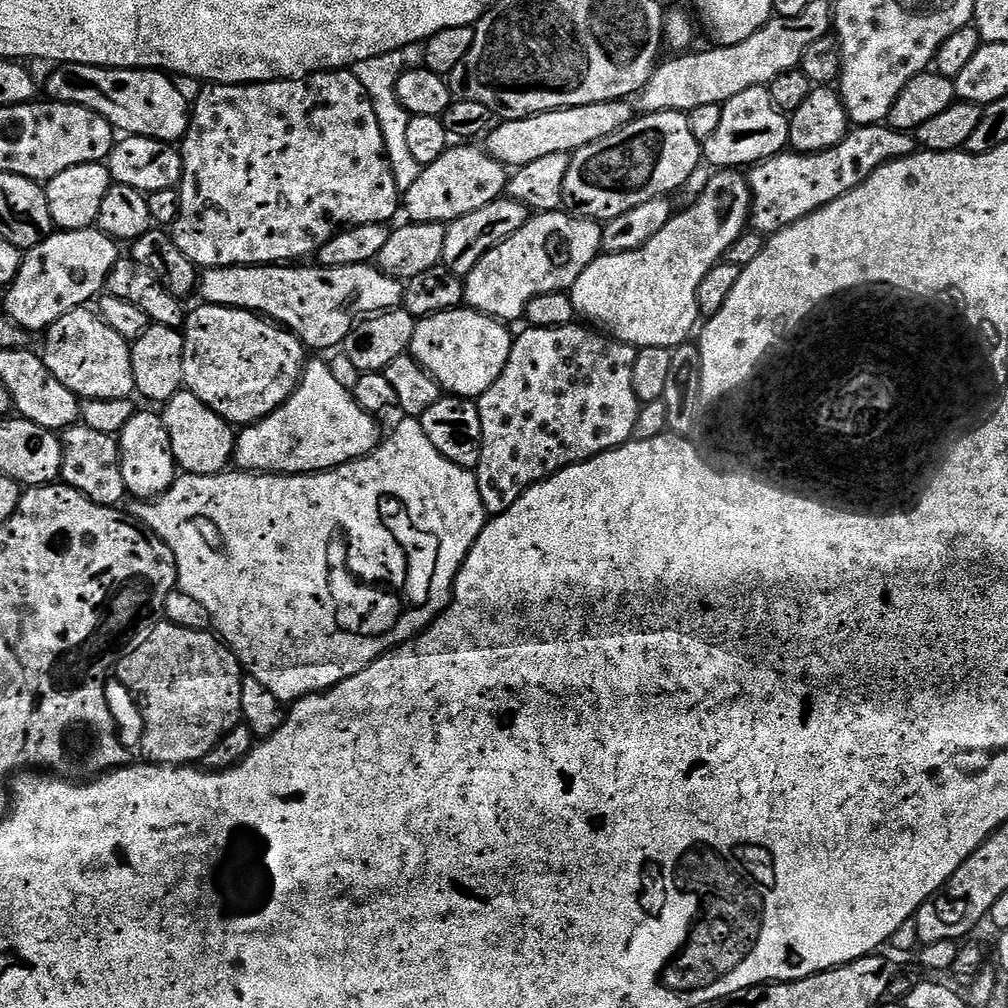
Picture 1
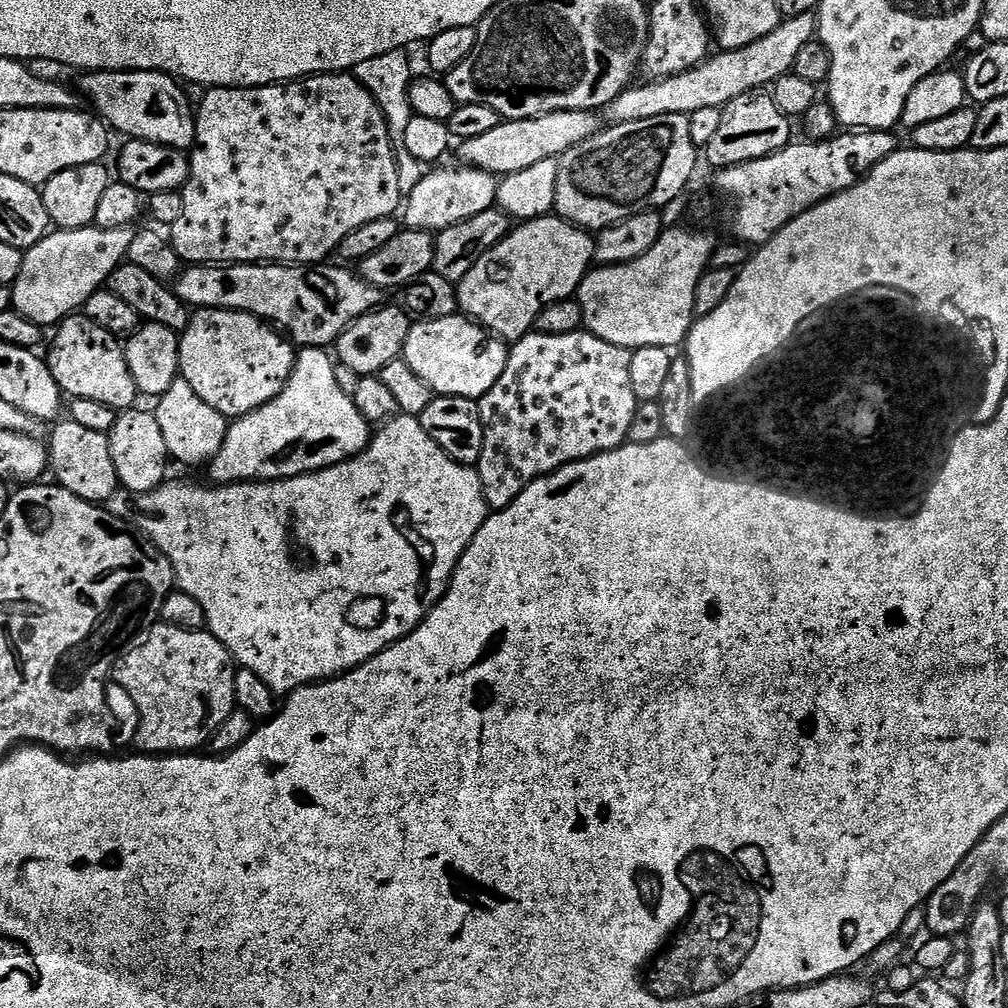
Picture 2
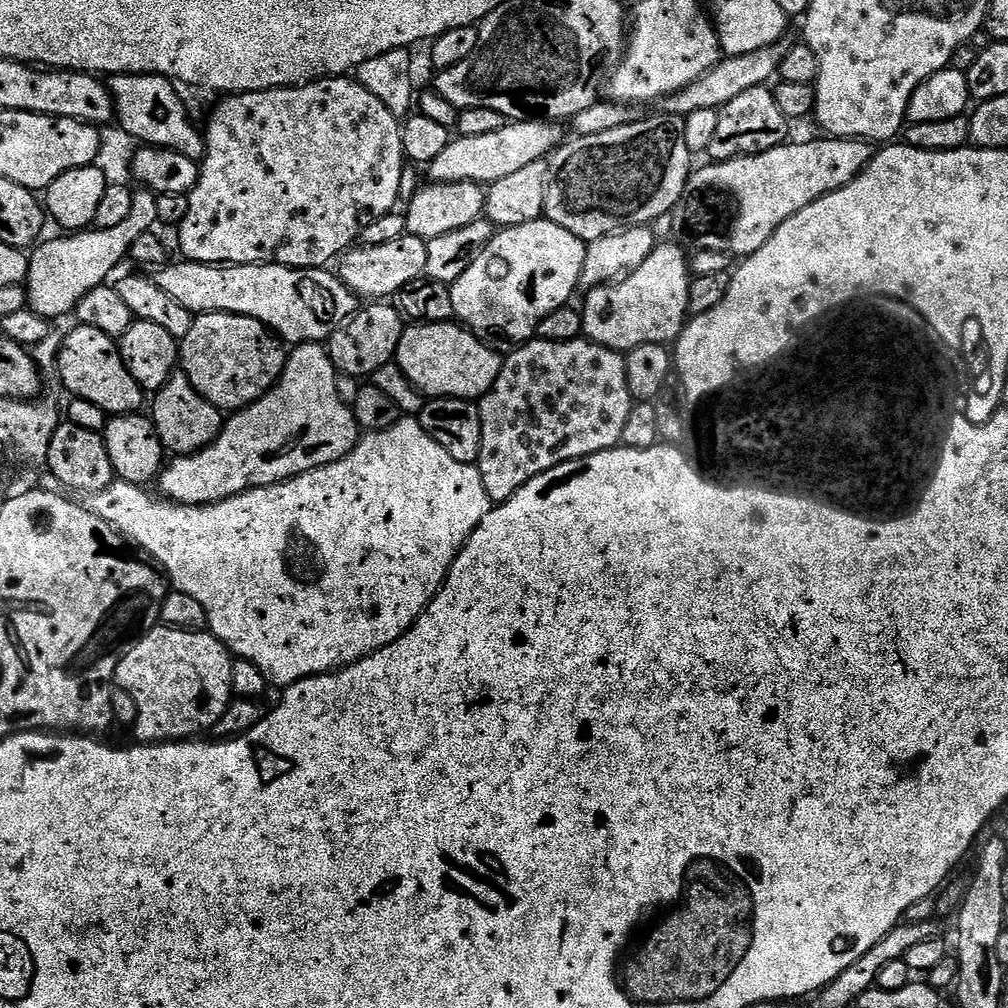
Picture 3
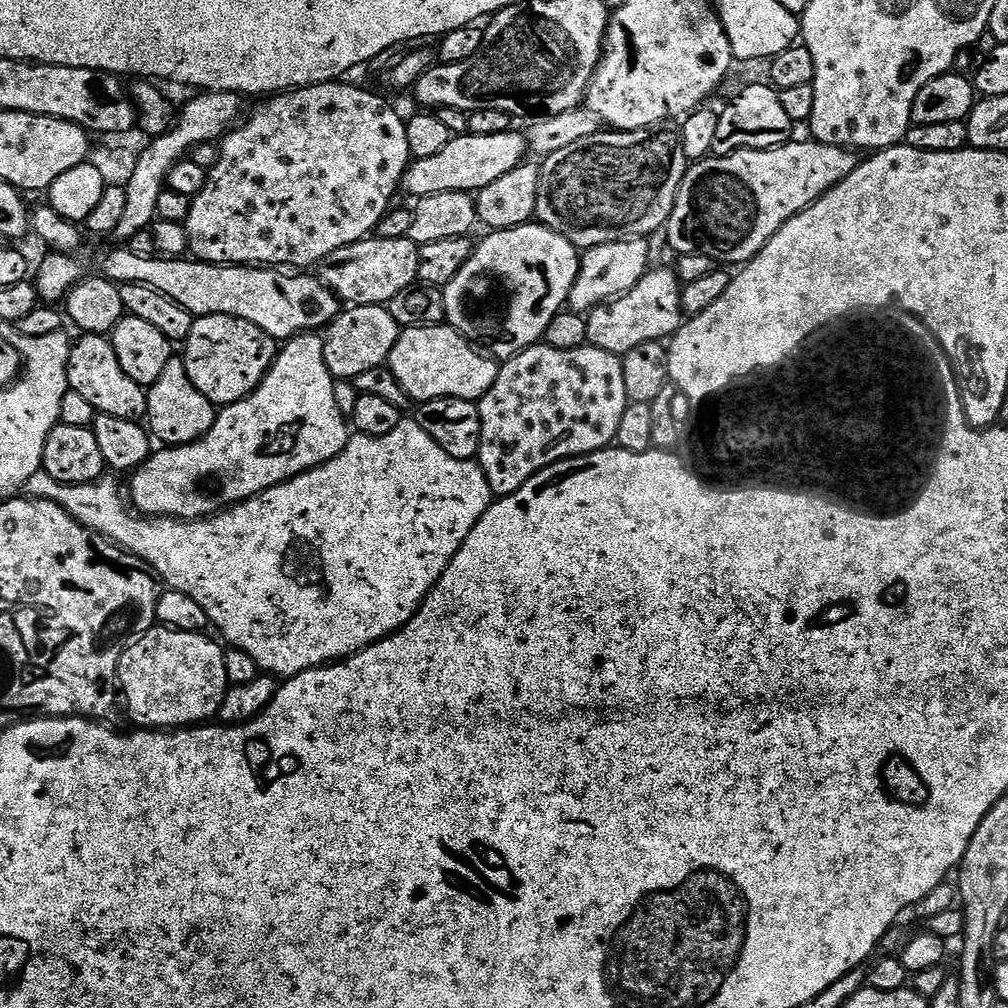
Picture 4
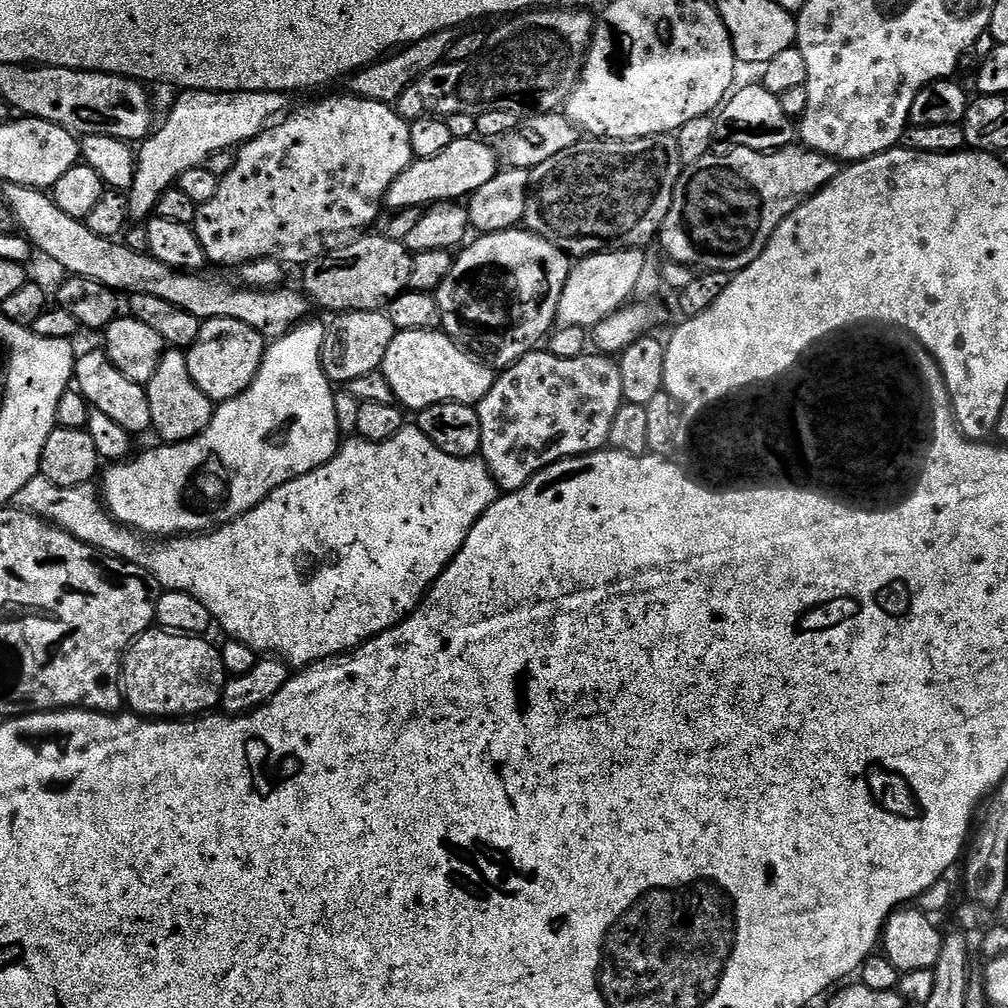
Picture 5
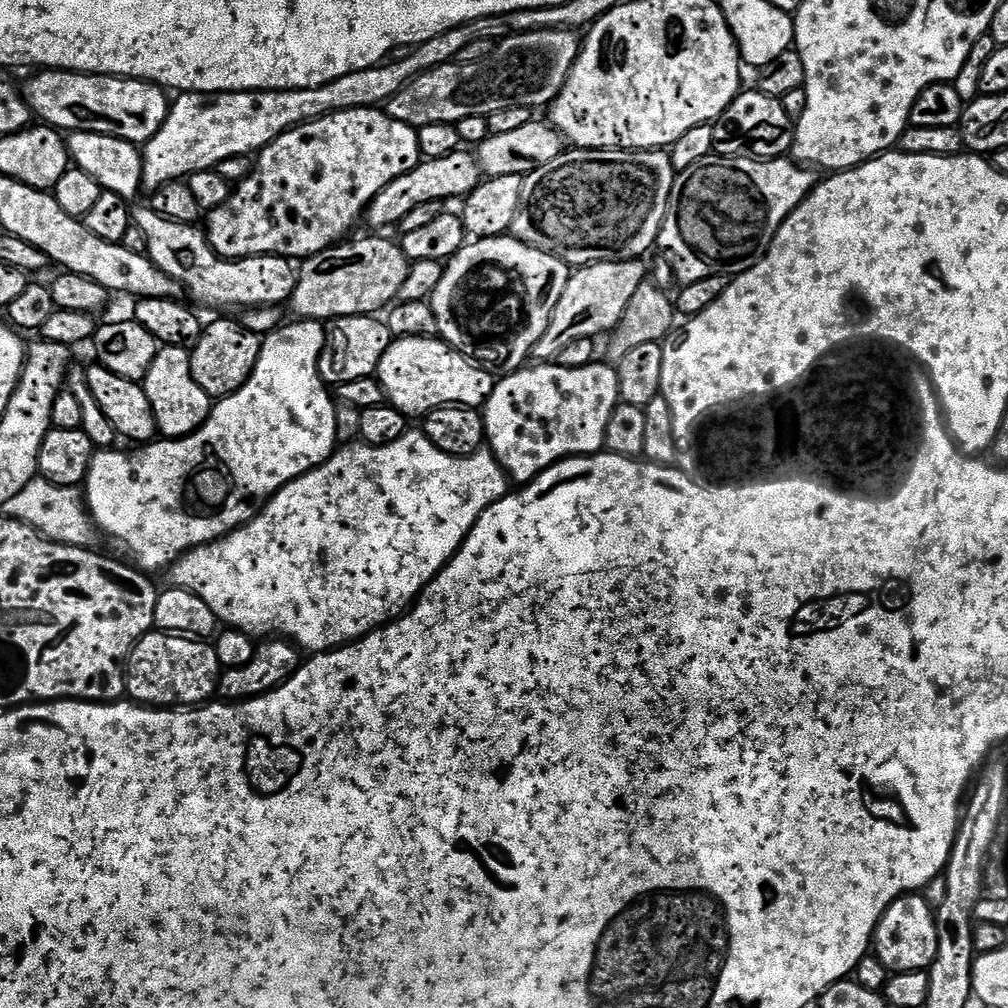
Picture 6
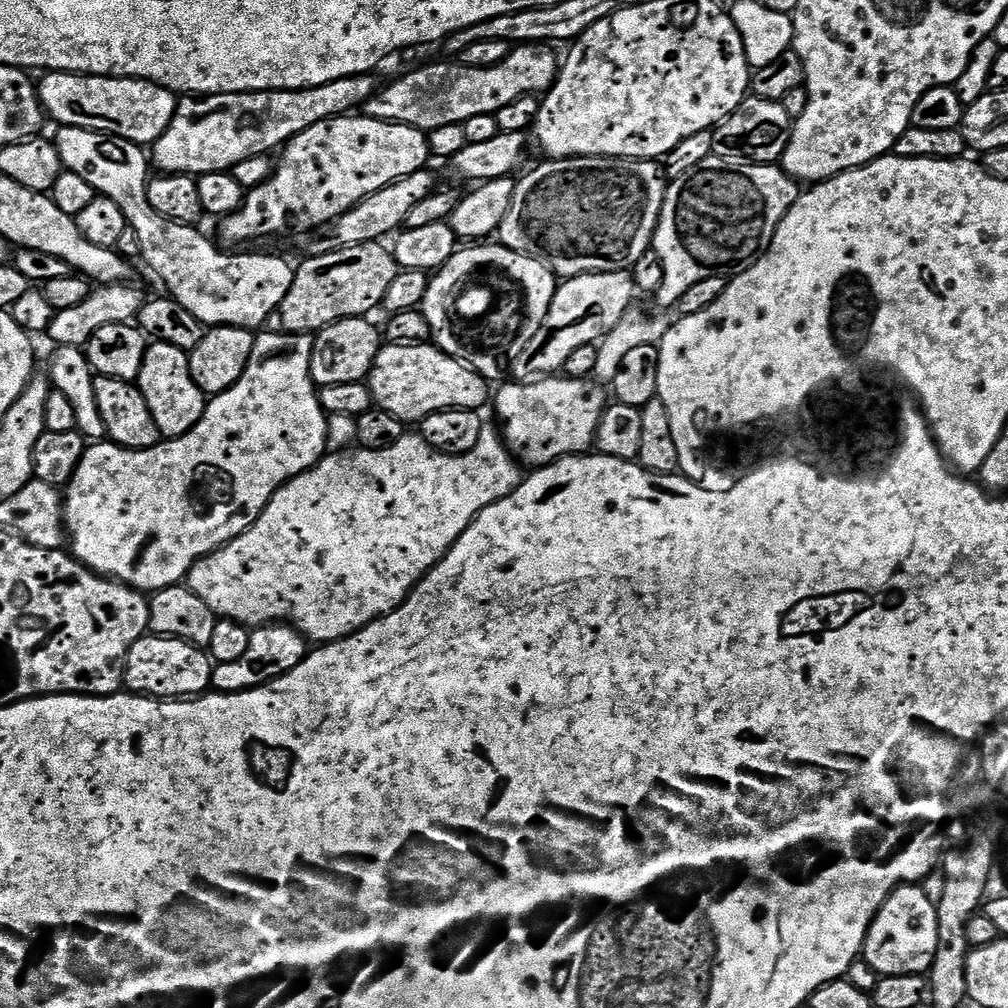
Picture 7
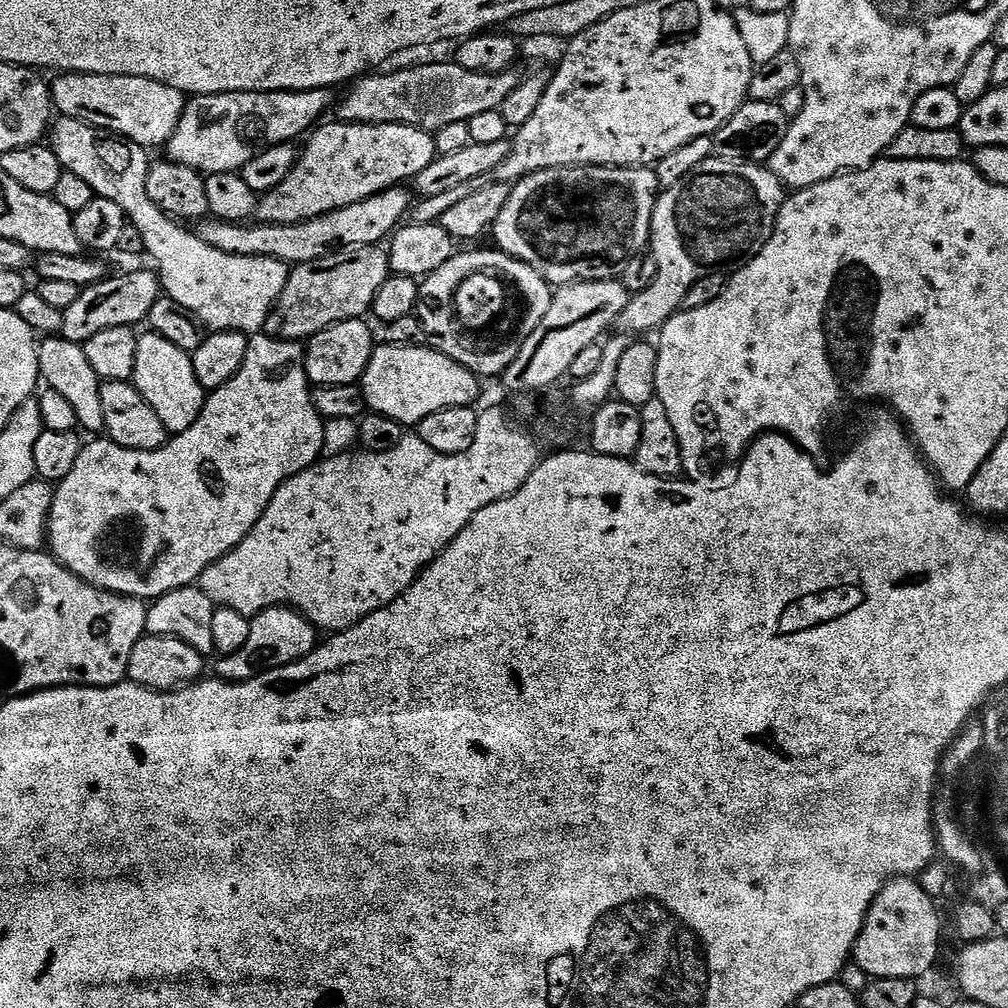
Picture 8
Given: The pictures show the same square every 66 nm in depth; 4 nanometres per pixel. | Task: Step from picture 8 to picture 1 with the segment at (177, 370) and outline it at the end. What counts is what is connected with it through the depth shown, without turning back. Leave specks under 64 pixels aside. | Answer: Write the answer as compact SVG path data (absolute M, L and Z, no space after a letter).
M181 390L163 405L162 415L166 434L170 434L170 446L174 450L177 469L184 474L216 476L233 463L237 433L233 425L223 420L202 398L190 391Z

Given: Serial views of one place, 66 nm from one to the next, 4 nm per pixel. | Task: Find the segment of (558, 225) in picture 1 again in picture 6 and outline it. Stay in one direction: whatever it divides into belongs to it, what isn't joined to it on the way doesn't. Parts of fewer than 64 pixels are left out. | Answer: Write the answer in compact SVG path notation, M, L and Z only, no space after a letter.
M511 234L473 239L444 264L442 282L438 282L438 290L432 295L430 303L434 318L438 318L439 339L462 353L467 360L474 360L480 367L487 368L493 377L516 372L529 363L532 348L538 338L546 334L550 314L554 314L562 290L566 290L569 275L570 265L565 260L546 254Z

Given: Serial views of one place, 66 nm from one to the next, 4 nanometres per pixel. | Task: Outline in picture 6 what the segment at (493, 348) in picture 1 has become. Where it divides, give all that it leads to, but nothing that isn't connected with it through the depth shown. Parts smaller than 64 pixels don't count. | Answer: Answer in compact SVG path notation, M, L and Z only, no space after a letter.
M401 336L393 339L386 354L382 354L376 376L384 388L387 403L409 418L423 418L434 410L453 406L479 409L490 398L496 385L496 380L487 368L480 367L474 360L467 360L443 340L431 336Z

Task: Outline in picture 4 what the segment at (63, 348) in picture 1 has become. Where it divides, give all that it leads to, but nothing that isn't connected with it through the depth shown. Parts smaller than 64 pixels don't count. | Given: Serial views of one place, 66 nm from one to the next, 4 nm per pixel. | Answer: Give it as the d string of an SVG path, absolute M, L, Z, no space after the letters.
M87 334L79 339L73 343L68 363L69 389L82 394L82 398L86 398L86 402L90 402L90 406L94 406L101 416L143 421L148 414L148 393L122 370L122 366L118 366L118 354L114 354L111 339Z

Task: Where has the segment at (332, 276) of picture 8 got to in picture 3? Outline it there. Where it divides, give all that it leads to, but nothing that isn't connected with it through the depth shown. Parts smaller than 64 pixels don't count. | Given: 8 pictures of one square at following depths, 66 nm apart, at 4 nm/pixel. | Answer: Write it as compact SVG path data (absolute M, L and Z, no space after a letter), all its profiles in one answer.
M405 234L394 238L394 242L385 242L383 246L369 248L356 246L344 253L339 264L340 281L351 292L368 302L384 302L399 294L402 286L419 280L425 275L426 242L417 236Z

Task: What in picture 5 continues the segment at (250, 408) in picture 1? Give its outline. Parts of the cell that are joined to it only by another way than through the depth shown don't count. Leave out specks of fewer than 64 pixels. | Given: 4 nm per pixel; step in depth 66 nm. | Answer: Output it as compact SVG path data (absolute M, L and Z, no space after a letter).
M214 318L201 323L198 338L187 349L190 378L213 402L233 400L242 394L254 382L258 370L262 366L262 358L266 347L266 338L254 326L246 326L246 322L238 322L234 318Z

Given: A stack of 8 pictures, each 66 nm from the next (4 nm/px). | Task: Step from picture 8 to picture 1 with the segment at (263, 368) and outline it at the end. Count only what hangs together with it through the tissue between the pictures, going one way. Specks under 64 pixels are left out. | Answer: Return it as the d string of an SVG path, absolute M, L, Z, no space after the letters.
M309 359L292 397L278 406L278 410L256 424L247 425L237 435L234 464L237 469L261 474L302 476L313 472L329 472L331 468L340 468L351 460L361 460L363 456L370 455L375 448L380 447L382 435L380 436L376 420L373 413L358 406L349 388L335 380L331 367L325 361L323 364L320 360Z

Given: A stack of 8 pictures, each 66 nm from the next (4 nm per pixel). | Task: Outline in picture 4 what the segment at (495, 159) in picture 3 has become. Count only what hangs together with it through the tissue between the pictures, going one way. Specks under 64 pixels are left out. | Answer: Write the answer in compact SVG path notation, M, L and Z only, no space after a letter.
M500 130L504 132L488 132L485 136L472 136L465 134L462 136L453 136L450 146L445 146L438 154L433 154L431 158L422 158L421 160L412 160L408 165L408 171L405 172L402 181L403 191L409 192L415 198L423 198L430 194L446 194L447 192L471 192L473 194L481 192L490 182L498 182L502 174L510 174L518 165L525 163L529 155L528 141L523 135L512 130Z

